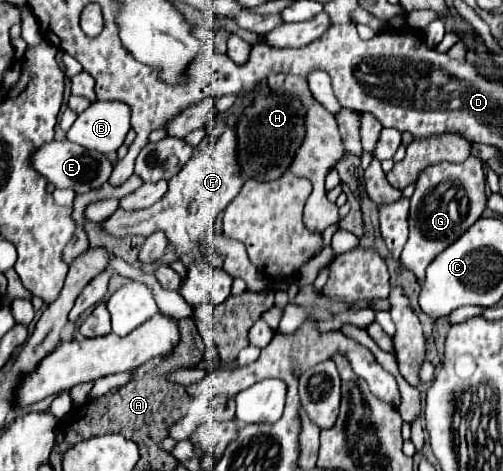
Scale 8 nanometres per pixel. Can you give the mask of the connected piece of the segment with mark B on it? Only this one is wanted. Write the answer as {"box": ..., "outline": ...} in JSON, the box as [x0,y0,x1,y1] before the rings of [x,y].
{"box":[68,101,130,153],"outline":[[[96,101],[78,115],[68,131],[68,141],[98,153],[112,153],[130,131],[130,107],[118,101]]]}

